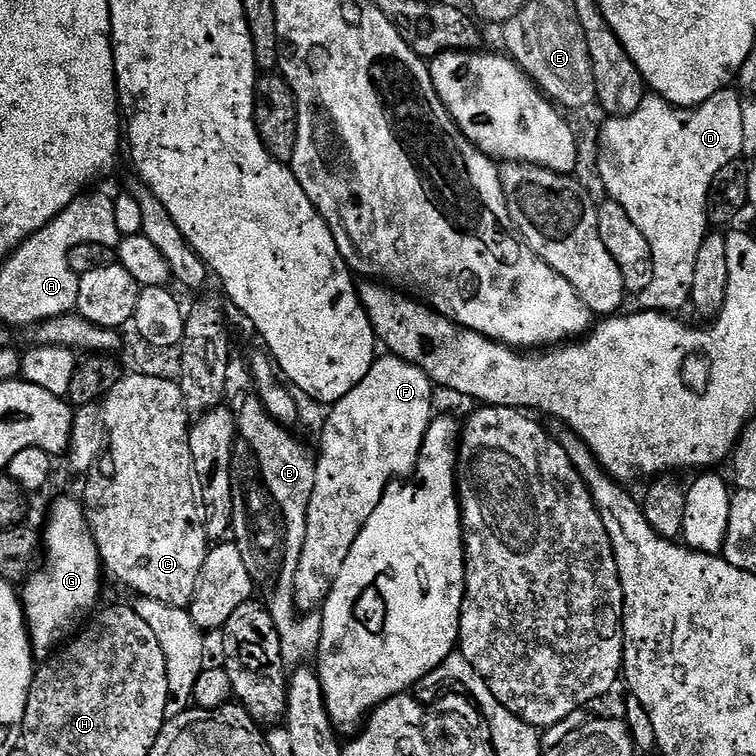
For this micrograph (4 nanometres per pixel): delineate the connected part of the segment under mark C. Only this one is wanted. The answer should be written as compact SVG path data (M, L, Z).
M134 374L134 376L121 375L120 380L108 391L108 395L102 401L102 423L106 429L106 460L108 456L109 472L107 476L106 473L100 472L101 470L96 470L87 477L89 480L88 485L84 488L82 503L85 512L88 513L88 525L92 528L92 533L96 539L103 567L107 571L109 568L126 587L133 588L137 597L156 599L160 603L169 604L170 607L187 609L194 598L195 587L198 586L198 578L202 573L202 566L206 562L210 549L210 541L208 531L204 528L204 514L198 499L198 484L192 471L192 455L190 454L190 442L188 441L190 415L184 406L183 392L179 383L175 380L141 374Z

